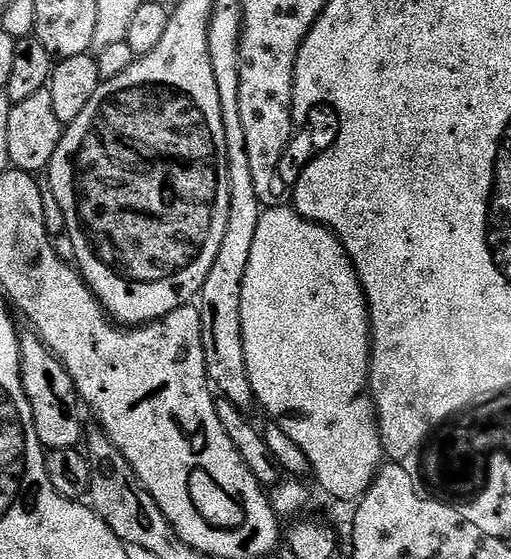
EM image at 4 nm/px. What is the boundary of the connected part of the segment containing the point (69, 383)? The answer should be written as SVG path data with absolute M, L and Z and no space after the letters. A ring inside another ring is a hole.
M21 329L19 335L22 388L26 392L26 400L32 406L38 440L48 450L79 447L82 442L82 434L80 438L82 403L80 395L76 392L74 380L68 375L68 370L60 363L60 359L48 349L35 330Z

